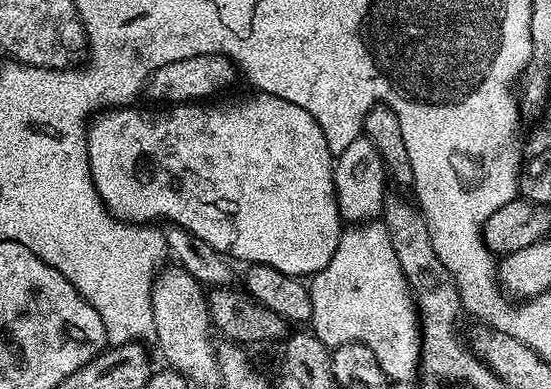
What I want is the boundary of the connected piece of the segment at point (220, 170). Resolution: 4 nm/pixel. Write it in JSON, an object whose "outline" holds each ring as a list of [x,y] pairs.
{"outline":[[[254,93],[251,96],[251,99],[246,99],[243,103],[234,103],[231,107],[174,105],[169,109],[158,109],[155,115],[150,111],[130,111],[134,109],[118,109],[107,114],[102,117],[107,119],[100,120],[98,124],[95,122],[86,133],[88,161],[94,187],[98,190],[98,196],[102,198],[102,204],[106,206],[106,210],[119,221],[129,221],[134,225],[150,225],[158,221],[154,219],[167,219],[165,221],[167,224],[186,230],[202,241],[206,241],[212,249],[218,251],[219,255],[229,257],[231,260],[239,259],[242,265],[271,267],[284,275],[295,277],[313,277],[332,261],[344,230],[344,220],[338,211],[334,192],[335,156],[331,155],[328,141],[320,125],[312,117],[312,113],[280,97],[261,93]]]}

